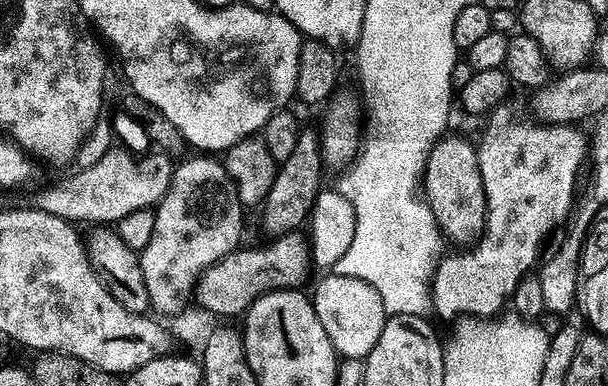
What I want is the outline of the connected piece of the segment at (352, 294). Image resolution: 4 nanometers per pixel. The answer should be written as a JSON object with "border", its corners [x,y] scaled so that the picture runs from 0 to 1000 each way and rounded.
{"border":[[[538,707],[512,756],[515,803],[525,819],[546,894],[566,930],[592,930],[609,915],[630,858],[640,813],[630,795],[623,759],[600,725],[582,715],[558,715],[556,707]]]}

